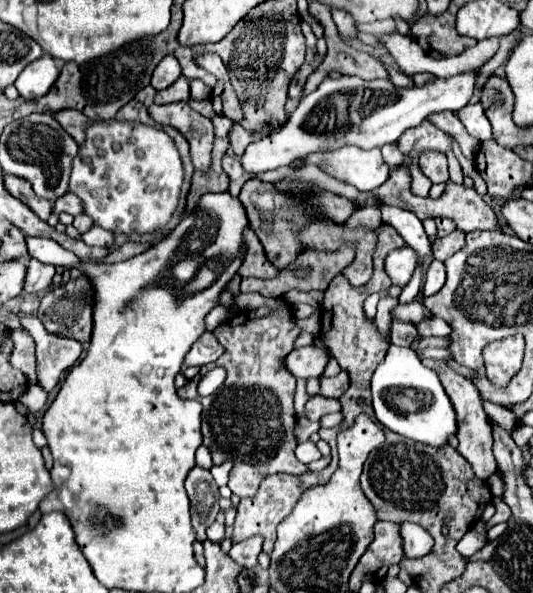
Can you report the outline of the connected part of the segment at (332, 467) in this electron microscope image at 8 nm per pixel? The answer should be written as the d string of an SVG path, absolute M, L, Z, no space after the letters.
M324 439L326 443L332 445L332 463L320 471L320 473L306 473L302 477L290 477L290 475L274 475L274 477L266 477L266 481L262 481L258 493L250 499L242 499L240 505L238 505L238 515L236 515L236 521L234 521L234 531L232 531L232 543L238 543L238 541L244 541L252 535L260 535L264 537L264 543L262 543L262 551L264 553L272 553L274 549L274 541L276 541L276 527L282 523L282 519L286 515L290 515L290 511L294 509L294 505L298 503L298 499L302 497L302 493L316 485L316 483L328 483L330 475L336 471L336 465L338 465L338 457L336 457L336 439Z

